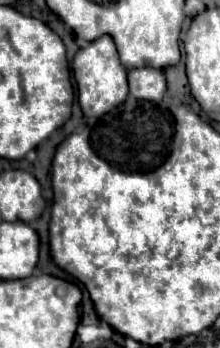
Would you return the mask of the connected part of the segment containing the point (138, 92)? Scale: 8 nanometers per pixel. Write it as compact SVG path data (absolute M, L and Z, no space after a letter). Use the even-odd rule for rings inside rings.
M133 68L127 72L129 76L129 88L131 96L137 100L163 100L163 94L167 90L165 74L157 68Z

